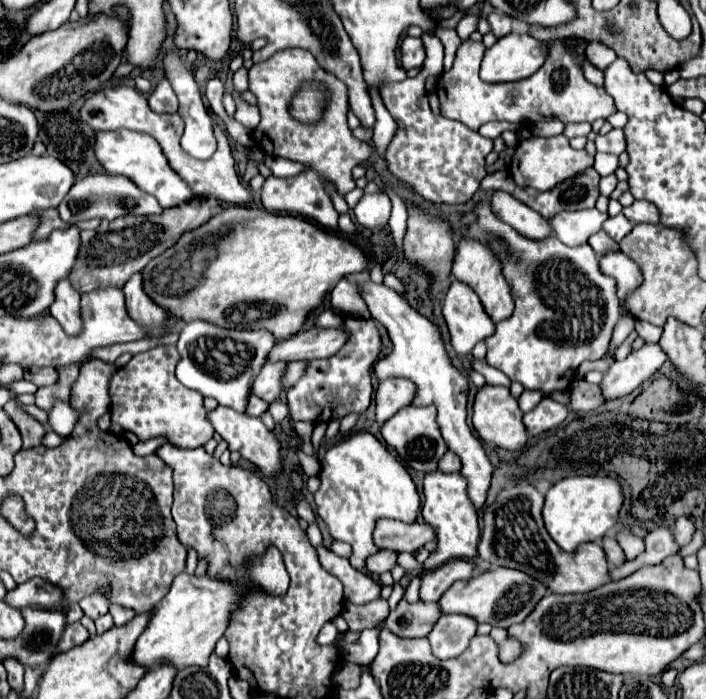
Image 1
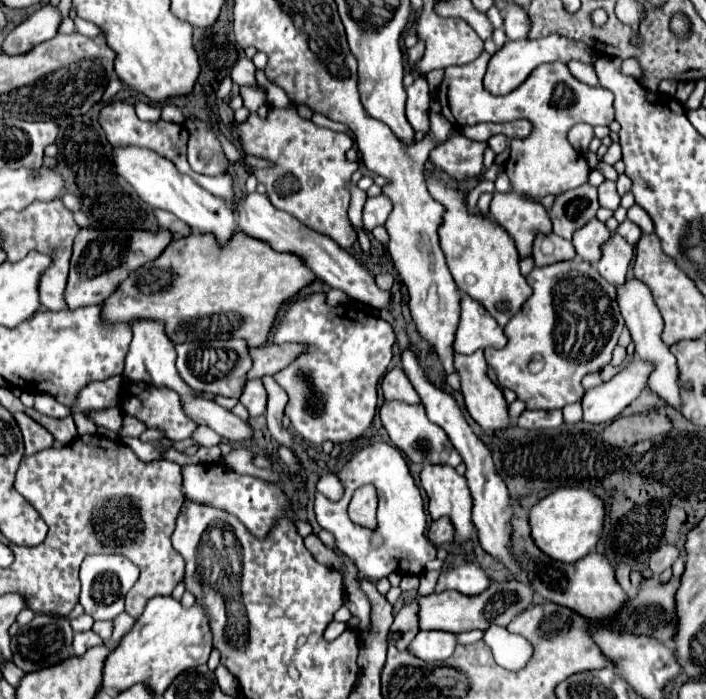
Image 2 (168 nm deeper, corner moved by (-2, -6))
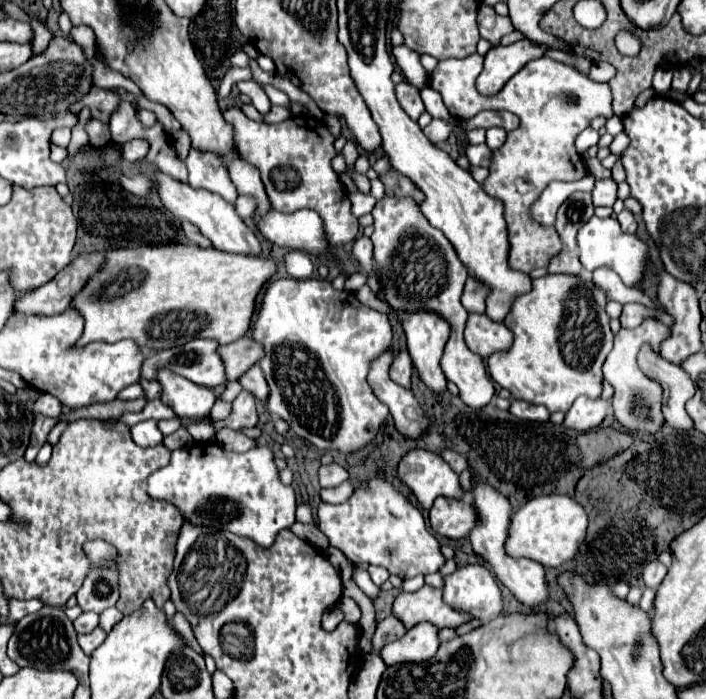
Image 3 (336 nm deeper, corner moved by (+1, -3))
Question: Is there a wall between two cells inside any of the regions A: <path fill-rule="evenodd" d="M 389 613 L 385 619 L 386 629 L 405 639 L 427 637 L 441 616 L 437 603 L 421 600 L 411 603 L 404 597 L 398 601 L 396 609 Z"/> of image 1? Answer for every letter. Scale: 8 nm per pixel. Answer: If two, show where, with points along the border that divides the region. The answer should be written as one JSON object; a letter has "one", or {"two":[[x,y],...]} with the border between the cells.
{"A":"one"}

